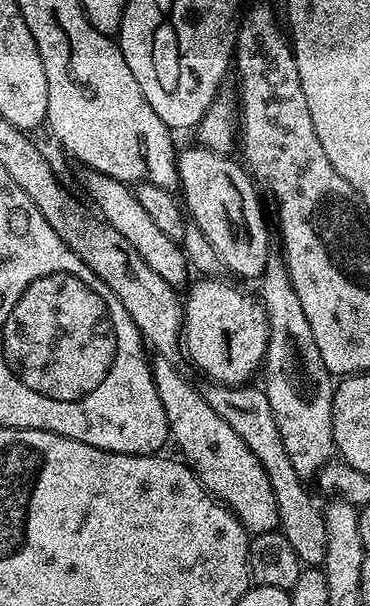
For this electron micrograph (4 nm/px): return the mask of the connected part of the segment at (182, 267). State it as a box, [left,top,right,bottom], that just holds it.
[84,171,191,286]

